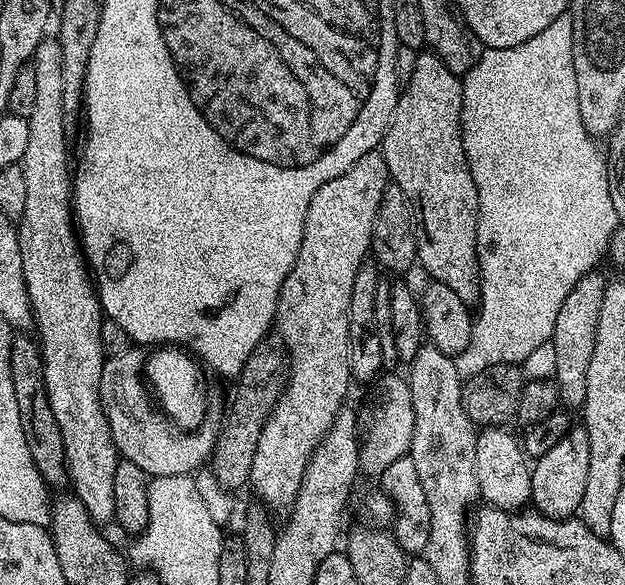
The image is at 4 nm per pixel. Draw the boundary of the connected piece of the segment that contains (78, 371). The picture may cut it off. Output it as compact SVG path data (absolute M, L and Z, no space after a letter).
M45 37L38 45L30 64L36 70L38 90L34 113L27 119L29 141L22 166L26 173L26 209L18 220L20 248L26 273L26 289L30 293L30 305L35 330L40 330L38 342L40 356L44 359L44 384L50 397L50 409L54 409L54 421L62 429L64 459L68 463L71 490L82 501L93 523L104 525L116 514L114 509L114 469L118 452L108 424L108 412L100 400L100 382L106 358L102 327L106 316L100 310L100 296L96 290L93 272L90 270L78 238L74 222L74 171L68 168L68 131L62 109L62 45L59 38Z

